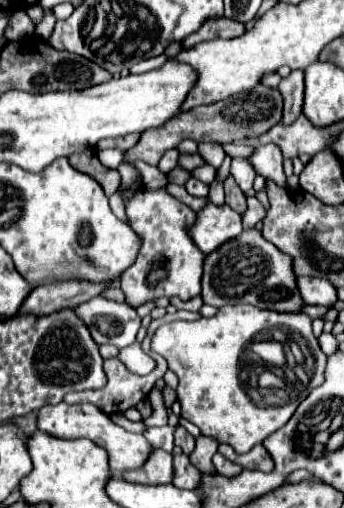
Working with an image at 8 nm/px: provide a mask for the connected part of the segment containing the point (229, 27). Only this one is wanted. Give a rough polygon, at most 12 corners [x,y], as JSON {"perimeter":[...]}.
{"perimeter":[[209,19],[183,41],[193,47],[209,39],[235,39],[245,33],[245,23]]}

